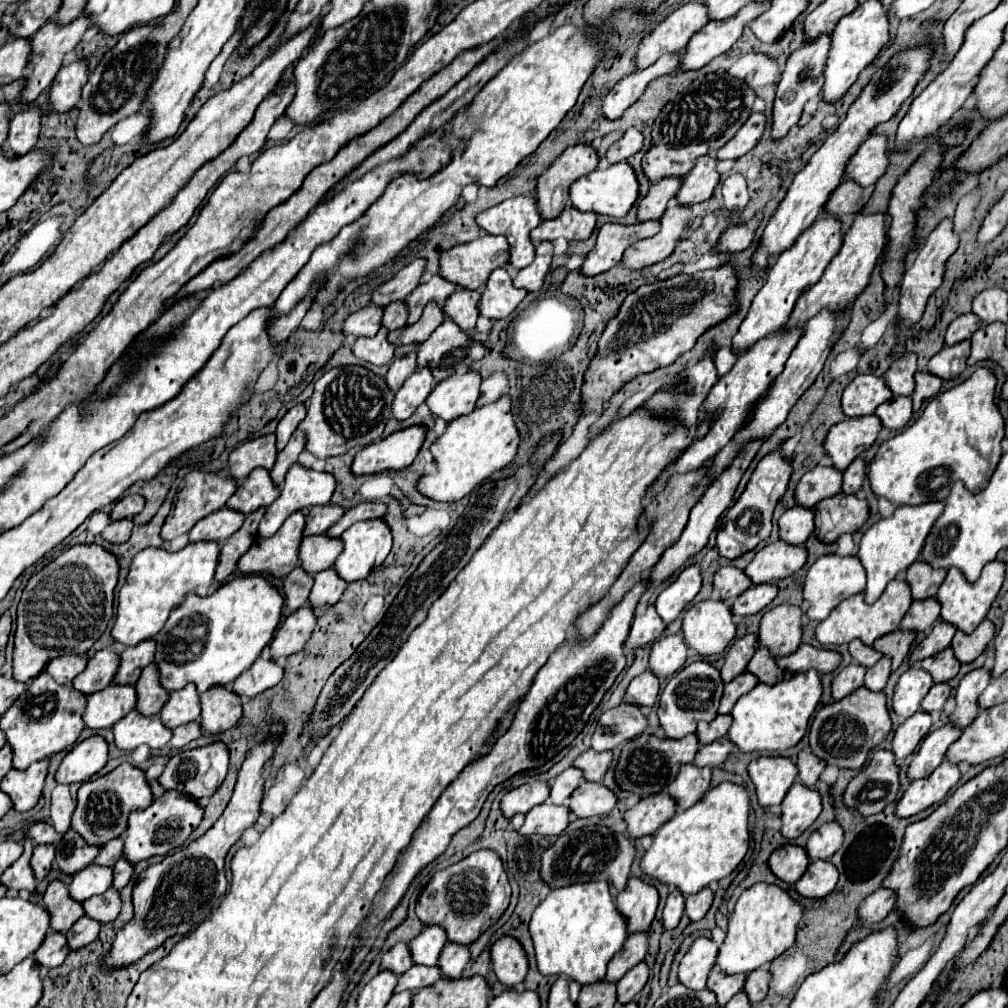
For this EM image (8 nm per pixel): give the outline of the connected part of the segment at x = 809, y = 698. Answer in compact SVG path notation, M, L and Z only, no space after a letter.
M815 669L795 673L777 685L759 683L735 703L731 711L733 725L727 737L741 751L783 751L797 745L803 739L809 719L821 699L821 689L821 673L817 673Z

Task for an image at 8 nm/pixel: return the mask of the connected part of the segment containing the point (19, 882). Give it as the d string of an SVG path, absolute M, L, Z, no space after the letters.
M25 839L25 851L23 851L23 855L3 873L1 883L7 885L9 891L21 891L21 889L35 891L37 879L35 879L33 869L31 869L31 855L33 855L33 849L35 849L33 839Z

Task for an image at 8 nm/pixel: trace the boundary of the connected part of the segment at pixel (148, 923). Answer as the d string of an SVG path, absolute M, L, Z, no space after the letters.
M265 741L247 755L225 813L203 837L189 843L185 849L167 855L161 863L149 865L139 875L137 885L133 889L135 917L119 931L119 937L115 937L115 945L105 961L107 967L121 967L139 961L149 951L161 947L167 937L191 933L219 907L227 891L225 855L239 841L243 831L253 827L259 817L263 797L261 767L273 755L273 749L275 743Z

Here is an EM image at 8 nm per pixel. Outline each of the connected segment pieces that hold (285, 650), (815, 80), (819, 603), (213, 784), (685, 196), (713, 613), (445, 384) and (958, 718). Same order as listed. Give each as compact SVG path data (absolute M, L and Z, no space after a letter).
M309 603L293 611L281 623L281 627L275 633L275 639L271 641L271 659L279 661L301 651L305 643L311 639L315 625L317 625L317 615Z
M823 33L813 41L803 41L799 49L795 49L785 65L783 79L777 85L777 95L775 95L775 105L773 105L773 137L781 139L793 125L797 125L803 105L817 97L821 87L823 87L823 67L827 61L827 53L831 49L831 35Z
M823 555L819 557L809 573L807 573L807 579L805 579L805 589L803 589L803 597L805 601L809 603L807 607L807 615L809 619L819 619L823 621L843 599L855 595L855 593L861 593L867 585L867 579L865 579L865 569L859 561L857 555L851 555L851 557L841 557L841 555Z
M215 741L205 747L181 751L177 755L173 755L169 759L163 775L159 777L159 783L165 789L177 789L195 799L203 799L203 797L211 797L211 793L215 793L215 789L223 783L223 779L227 775L227 767L229 767L229 747L223 741Z
M711 155L699 157L695 169L691 169L691 175L687 173L683 179L683 187L677 193L677 203L695 205L709 199L721 177L717 171L717 163L719 161Z
M705 599L683 617L683 635L691 649L711 657L725 651L735 639L737 625L731 607L723 599Z
M465 371L461 375L451 375L435 385L427 397L431 413L445 421L453 421L459 415L467 415L475 409L481 395L481 375L477 371Z
M979 667L961 679L957 687L957 695L955 695L957 707L955 707L955 713L951 715L953 723L963 725L963 727L971 725L971 721L981 711L979 695L985 691L989 681L991 681L991 669L985 669L985 667Z

